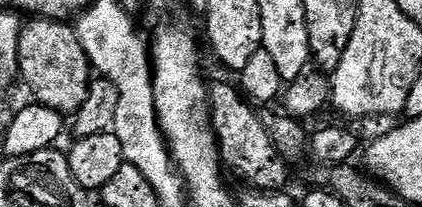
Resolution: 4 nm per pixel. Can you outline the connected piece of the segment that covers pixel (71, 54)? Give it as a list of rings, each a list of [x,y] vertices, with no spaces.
[[[43,17],[29,18],[20,28],[18,65],[20,66],[19,78],[22,83],[24,79],[25,85],[32,90],[31,98],[35,102],[41,103],[43,107],[53,107],[65,117],[75,116],[76,112],[82,109],[83,102],[88,97],[88,89],[94,80],[94,72],[92,62],[86,57],[86,49],[82,47],[82,41],[71,22]]]

